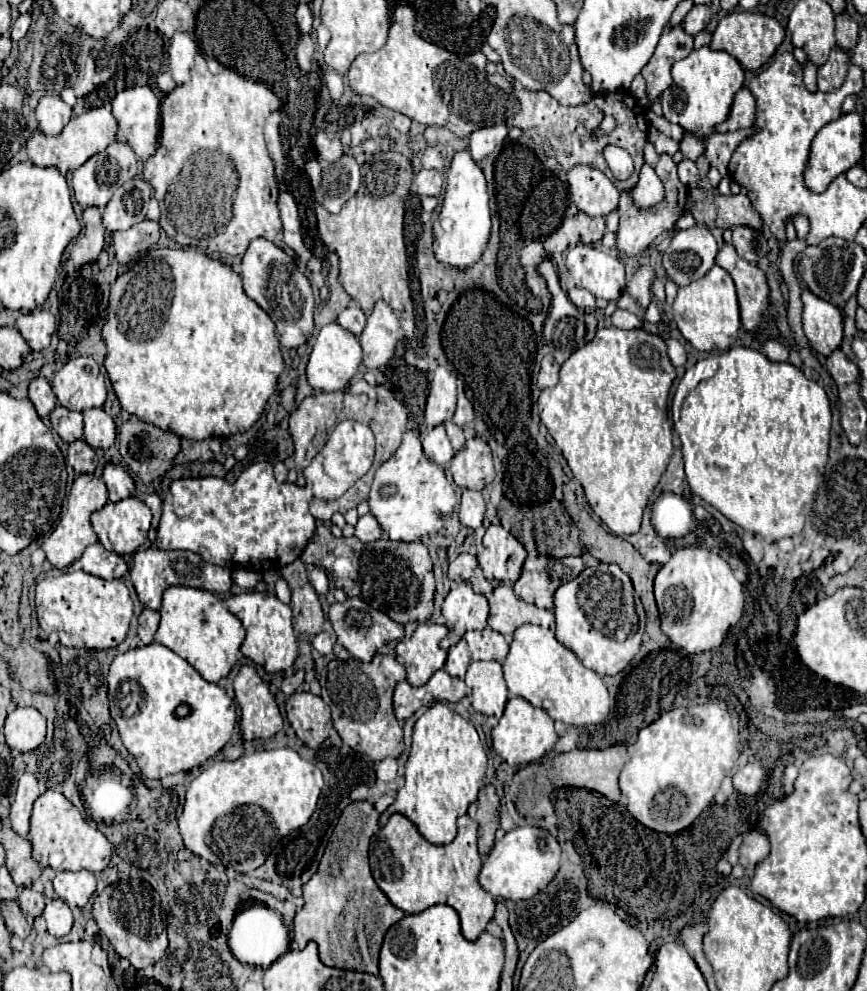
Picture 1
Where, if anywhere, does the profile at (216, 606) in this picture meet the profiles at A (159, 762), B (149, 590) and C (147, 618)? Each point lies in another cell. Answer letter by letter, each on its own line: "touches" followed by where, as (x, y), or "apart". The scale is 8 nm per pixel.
A: touches (186, 661)
B: touches (188, 587)
C: touches (158, 625)

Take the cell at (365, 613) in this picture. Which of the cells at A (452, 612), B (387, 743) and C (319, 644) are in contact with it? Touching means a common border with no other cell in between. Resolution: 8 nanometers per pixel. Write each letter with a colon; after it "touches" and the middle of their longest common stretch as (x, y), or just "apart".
A: apart
B: touches (361, 659)
C: touches (333, 639)

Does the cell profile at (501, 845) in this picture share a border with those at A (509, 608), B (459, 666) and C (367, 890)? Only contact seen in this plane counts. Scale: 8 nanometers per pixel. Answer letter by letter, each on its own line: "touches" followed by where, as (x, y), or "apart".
A: apart
B: apart
C: apart

